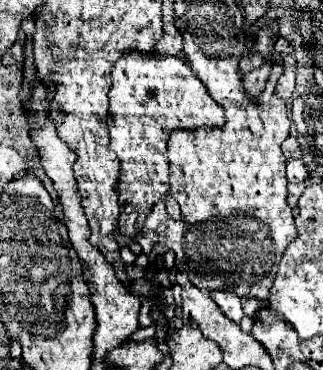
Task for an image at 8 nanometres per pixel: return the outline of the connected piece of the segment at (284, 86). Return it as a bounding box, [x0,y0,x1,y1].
[275,55,297,101]

